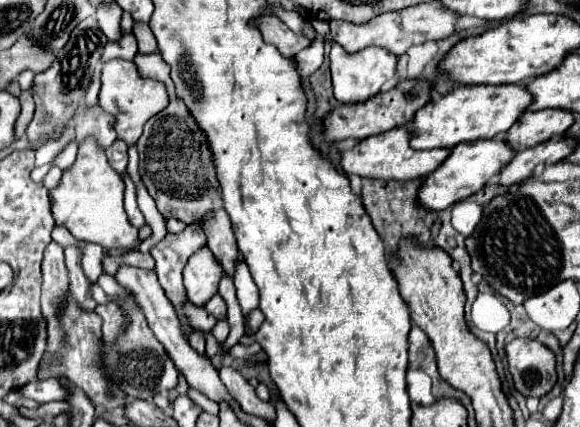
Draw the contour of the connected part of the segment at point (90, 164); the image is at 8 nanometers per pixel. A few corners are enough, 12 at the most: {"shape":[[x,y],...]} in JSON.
{"shape":[[85,138],[49,192],[55,224],[105,250],[141,240],[121,174]]}

